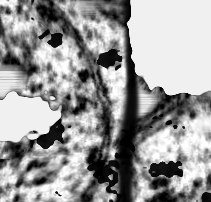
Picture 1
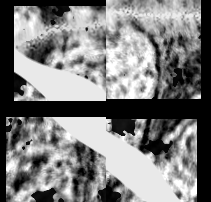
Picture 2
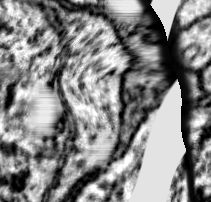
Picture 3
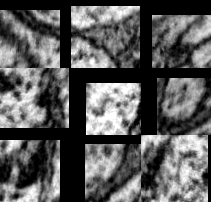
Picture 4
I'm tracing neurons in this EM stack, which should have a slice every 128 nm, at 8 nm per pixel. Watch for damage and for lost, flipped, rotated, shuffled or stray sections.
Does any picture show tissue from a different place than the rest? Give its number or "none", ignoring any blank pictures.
none

